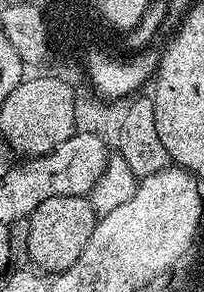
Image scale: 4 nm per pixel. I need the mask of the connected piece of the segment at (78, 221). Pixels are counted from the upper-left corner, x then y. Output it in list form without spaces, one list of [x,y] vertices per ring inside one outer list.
[[[51,196],[44,200],[26,219],[28,258],[32,261],[29,263],[35,269],[49,274],[70,268],[70,264],[82,256],[82,248],[86,248],[97,221],[97,212],[85,196]]]

